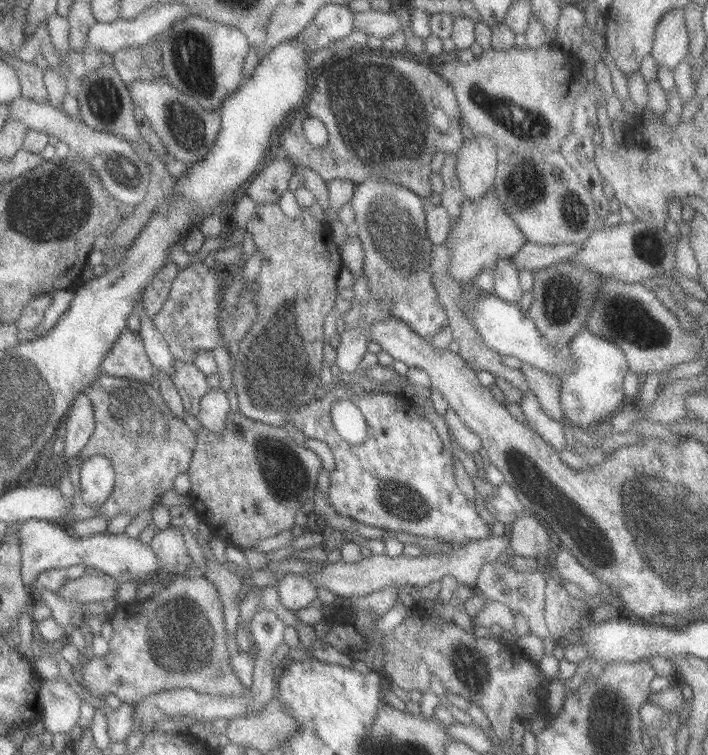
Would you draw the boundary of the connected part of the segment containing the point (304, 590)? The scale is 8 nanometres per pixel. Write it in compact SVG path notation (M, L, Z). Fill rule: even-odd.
M286 573L276 581L279 602L292 613L317 601L316 596L320 591L301 574Z

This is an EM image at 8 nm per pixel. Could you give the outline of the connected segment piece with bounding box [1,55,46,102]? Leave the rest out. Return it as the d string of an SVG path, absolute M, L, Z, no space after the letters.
M3 55L1 60L15 71L20 88L19 94L35 102L46 102L42 71L34 64L26 64L16 56Z

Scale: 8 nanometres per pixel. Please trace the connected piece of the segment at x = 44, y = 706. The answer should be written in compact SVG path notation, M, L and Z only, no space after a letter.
M61 676L41 681L38 691L40 721L44 732L49 734L67 734L75 732L79 704L82 700Z

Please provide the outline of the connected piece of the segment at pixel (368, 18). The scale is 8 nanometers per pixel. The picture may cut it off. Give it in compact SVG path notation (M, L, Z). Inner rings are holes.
M369 8L352 14L352 28L382 40L390 37L395 30L400 30L400 23L398 14L391 10L380 12Z

